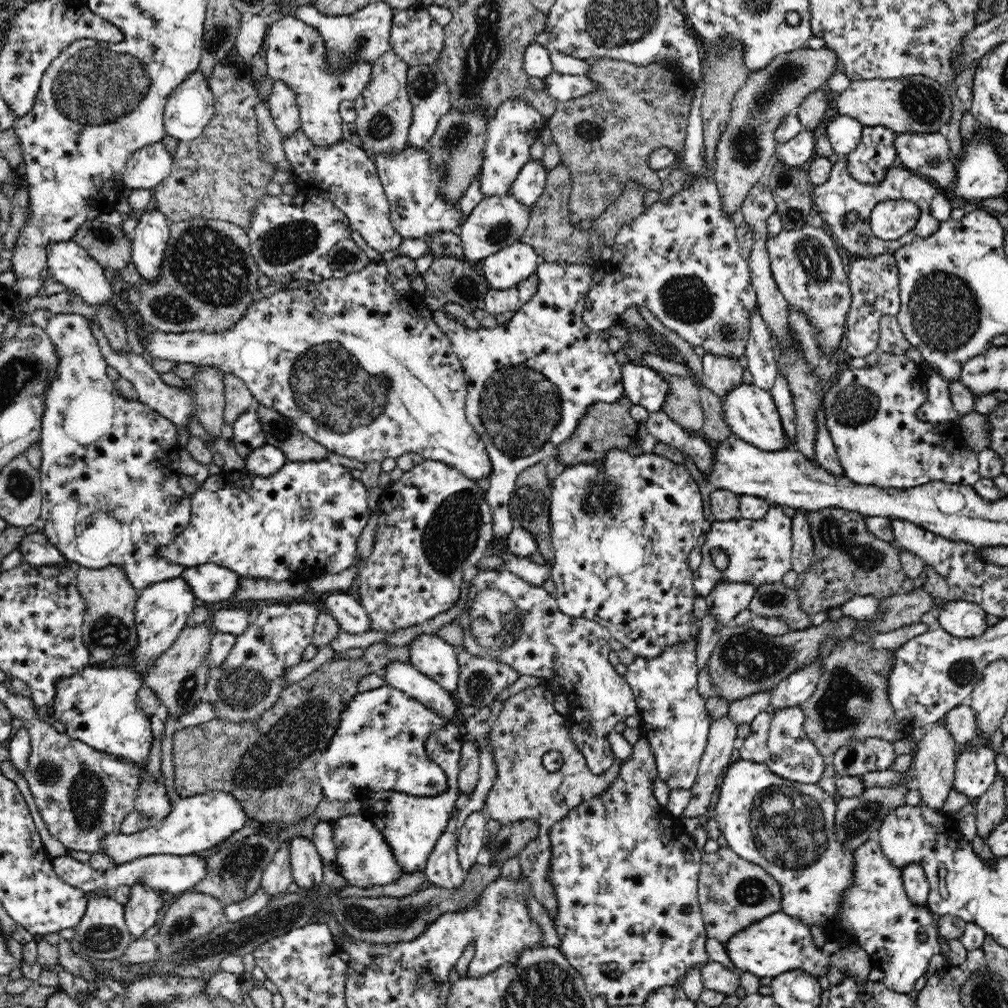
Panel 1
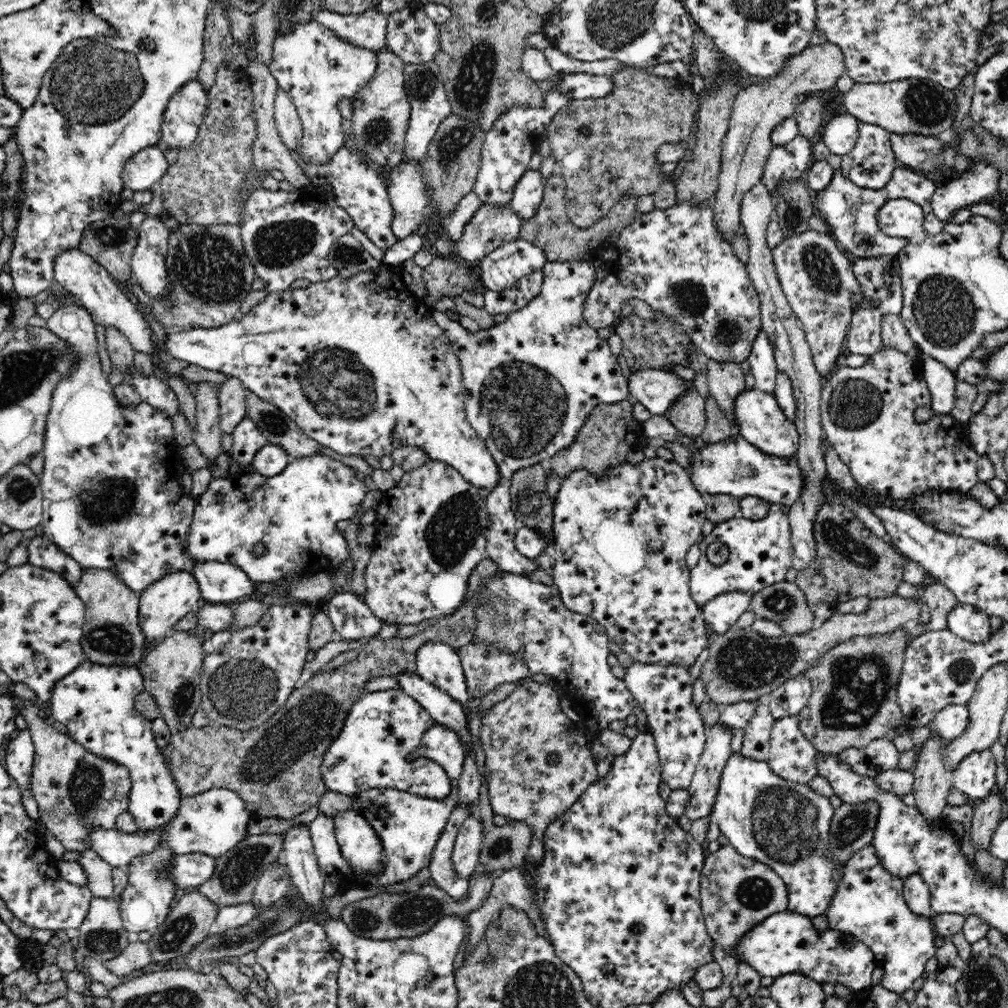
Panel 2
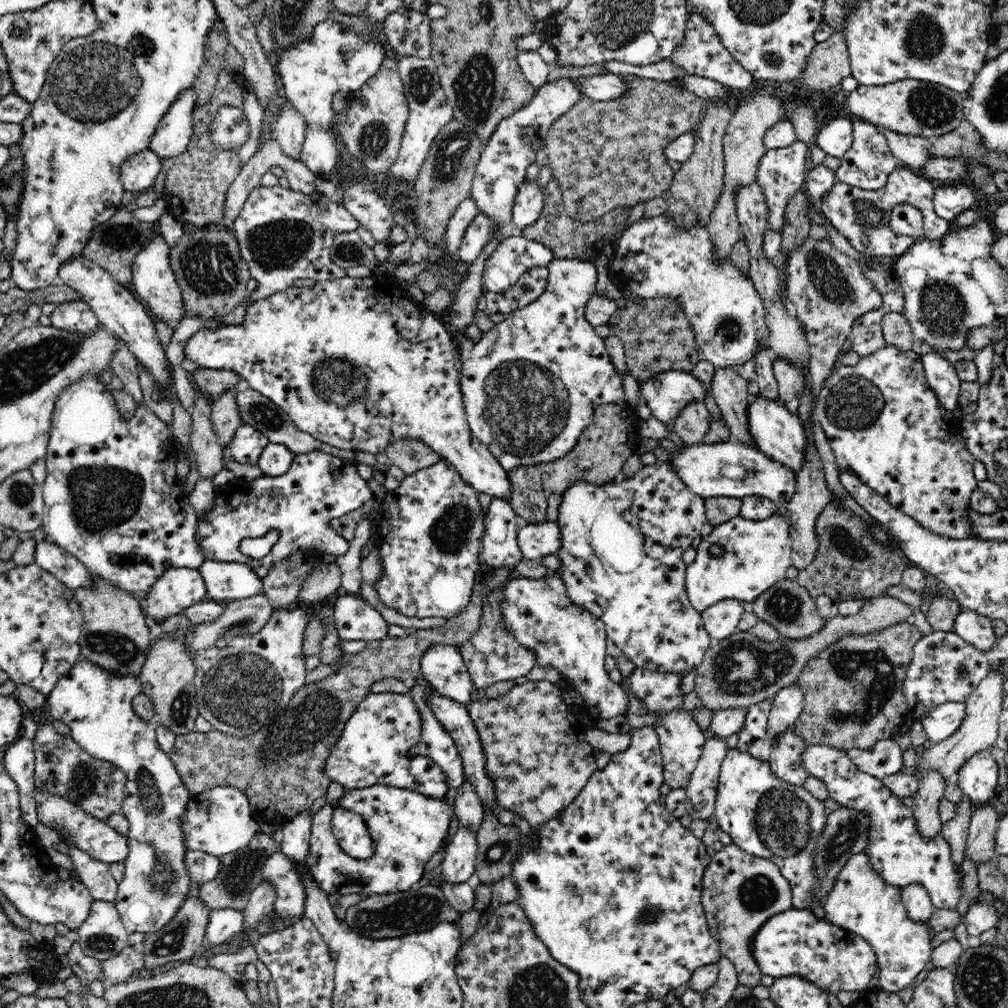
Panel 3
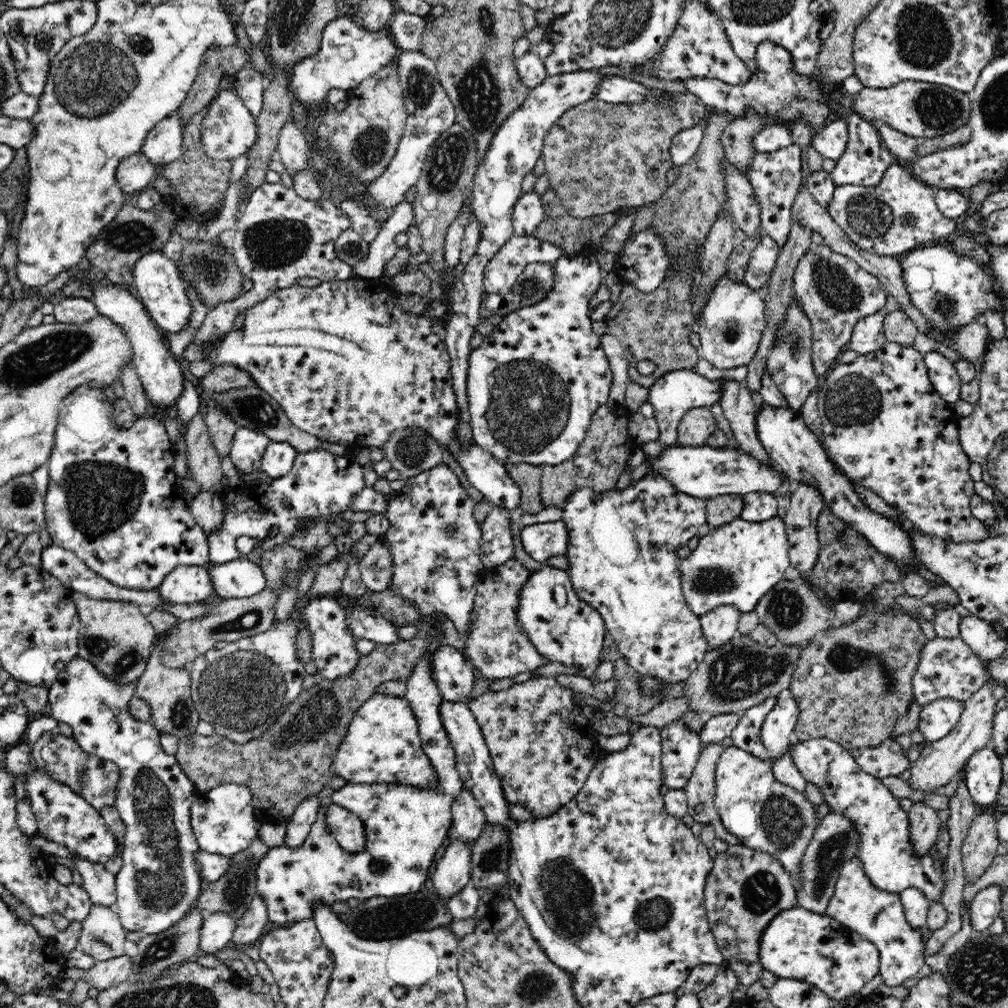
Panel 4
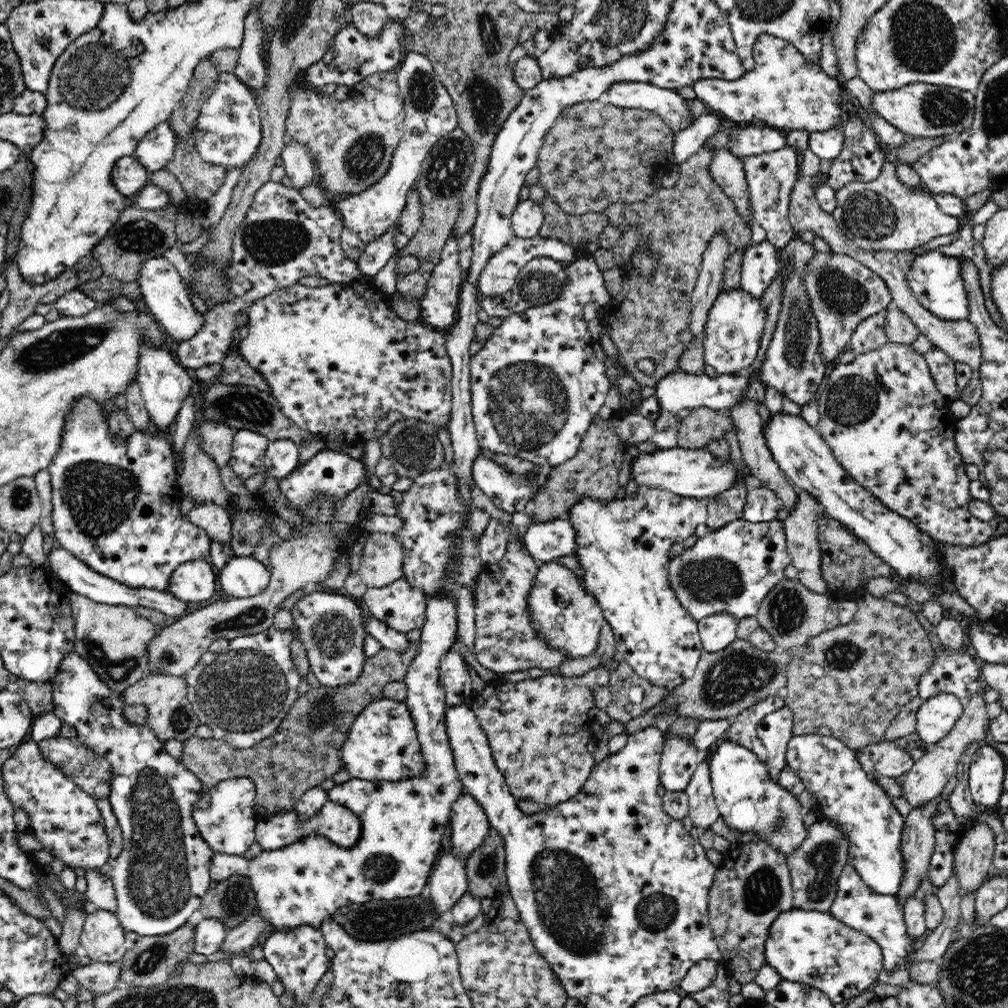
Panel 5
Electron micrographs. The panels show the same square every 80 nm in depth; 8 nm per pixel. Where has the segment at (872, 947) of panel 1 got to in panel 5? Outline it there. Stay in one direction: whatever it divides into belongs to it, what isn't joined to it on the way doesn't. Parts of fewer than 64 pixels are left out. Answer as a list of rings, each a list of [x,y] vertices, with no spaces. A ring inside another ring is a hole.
[[[850,863],[844,865],[836,887],[836,898],[829,908],[829,913],[836,920],[858,932],[863,932],[880,945],[883,970],[890,974],[900,970],[909,974],[911,966],[916,964],[916,960],[911,960],[911,956],[916,952],[913,947],[916,941],[908,934],[903,905],[896,895],[874,892]]]

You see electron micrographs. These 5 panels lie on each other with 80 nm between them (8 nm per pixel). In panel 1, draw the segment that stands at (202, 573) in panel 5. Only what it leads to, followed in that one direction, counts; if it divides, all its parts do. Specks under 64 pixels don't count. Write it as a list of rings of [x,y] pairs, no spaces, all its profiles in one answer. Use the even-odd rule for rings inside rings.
[[[178,577],[172,580],[164,580],[164,582],[156,582],[144,588],[139,592],[139,598],[135,605],[135,624],[137,629],[138,641],[136,648],[128,654],[124,660],[114,660],[112,663],[104,664],[118,667],[128,667],[143,678],[146,671],[149,671],[154,665],[155,660],[159,659],[163,652],[166,652],[176,642],[180,632],[188,624],[188,616],[191,616],[192,611],[197,606],[196,599],[188,584],[183,582],[183,579]]]

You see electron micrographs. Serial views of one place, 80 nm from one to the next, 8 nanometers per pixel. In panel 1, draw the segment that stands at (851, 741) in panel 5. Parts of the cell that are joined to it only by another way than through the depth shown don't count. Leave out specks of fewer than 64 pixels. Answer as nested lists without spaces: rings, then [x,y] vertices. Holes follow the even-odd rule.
[[[840,641],[825,658],[816,691],[803,703],[804,730],[827,759],[848,740],[878,737],[891,743],[907,735],[888,697],[886,680],[892,670],[892,650],[872,649],[872,641]]]

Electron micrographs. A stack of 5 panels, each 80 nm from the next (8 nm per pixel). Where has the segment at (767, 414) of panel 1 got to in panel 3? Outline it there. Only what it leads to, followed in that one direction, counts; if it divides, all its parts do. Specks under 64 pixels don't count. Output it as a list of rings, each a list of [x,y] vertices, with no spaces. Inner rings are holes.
[[[757,394],[750,396],[748,404],[748,434],[756,446],[766,456],[772,457],[772,460],[798,471],[802,466],[802,456],[804,456],[804,427],[800,426],[800,421],[792,416],[792,413],[783,406],[779,401],[770,400],[766,396]]]

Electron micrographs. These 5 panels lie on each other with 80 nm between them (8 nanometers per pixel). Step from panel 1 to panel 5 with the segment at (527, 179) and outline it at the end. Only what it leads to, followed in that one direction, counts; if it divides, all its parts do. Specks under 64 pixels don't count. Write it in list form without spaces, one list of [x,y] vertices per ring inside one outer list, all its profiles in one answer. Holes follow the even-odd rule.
[[[530,197],[518,201],[511,219],[515,236],[532,238],[538,235],[543,223],[544,210],[540,203],[530,199]]]

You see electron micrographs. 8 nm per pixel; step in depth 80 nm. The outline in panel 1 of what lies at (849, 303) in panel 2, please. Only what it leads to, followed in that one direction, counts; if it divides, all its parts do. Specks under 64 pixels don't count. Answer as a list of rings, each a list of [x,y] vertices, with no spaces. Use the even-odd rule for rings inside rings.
[[[806,224],[800,229],[782,228],[776,236],[767,233],[764,243],[770,259],[770,273],[778,290],[793,308],[799,308],[811,320],[817,330],[819,346],[823,346],[826,355],[832,355],[842,340],[851,304],[848,276],[838,255],[836,241],[827,228]]]

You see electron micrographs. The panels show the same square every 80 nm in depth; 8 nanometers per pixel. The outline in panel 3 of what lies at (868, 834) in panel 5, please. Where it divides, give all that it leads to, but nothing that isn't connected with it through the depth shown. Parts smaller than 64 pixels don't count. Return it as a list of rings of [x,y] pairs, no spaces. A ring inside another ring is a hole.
[[[810,745],[803,752],[803,765],[804,768],[807,768],[810,775],[816,776],[816,778],[825,782],[829,797],[834,798],[838,804],[853,808],[854,810],[869,812],[872,830],[870,831],[870,841],[867,842],[864,851],[870,857],[872,868],[875,868],[888,884],[902,888],[912,884],[912,882],[917,882],[926,888],[936,909],[956,909],[960,898],[962,898],[964,873],[961,864],[957,866],[953,862],[951,844],[948,844],[948,841],[942,837],[942,832],[936,834],[934,839],[922,837],[922,833],[920,833],[914,818],[913,810],[904,805],[899,796],[896,796],[890,789],[886,788],[881,779],[870,776],[865,772],[860,772],[860,769],[843,750],[826,745]]]

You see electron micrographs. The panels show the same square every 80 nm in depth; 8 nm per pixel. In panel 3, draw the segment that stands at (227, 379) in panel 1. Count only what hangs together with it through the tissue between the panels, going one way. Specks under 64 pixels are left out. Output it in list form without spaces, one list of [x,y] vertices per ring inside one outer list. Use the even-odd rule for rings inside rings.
[[[228,388],[212,402],[211,421],[223,447],[231,442],[236,429],[243,423],[237,394],[234,388]]]

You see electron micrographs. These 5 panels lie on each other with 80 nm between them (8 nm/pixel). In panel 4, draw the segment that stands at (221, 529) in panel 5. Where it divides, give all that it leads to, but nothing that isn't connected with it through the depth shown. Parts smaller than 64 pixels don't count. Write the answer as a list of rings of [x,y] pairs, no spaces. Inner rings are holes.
[[[200,490],[189,503],[192,516],[205,532],[212,532],[222,524],[222,501],[220,495],[211,490]]]

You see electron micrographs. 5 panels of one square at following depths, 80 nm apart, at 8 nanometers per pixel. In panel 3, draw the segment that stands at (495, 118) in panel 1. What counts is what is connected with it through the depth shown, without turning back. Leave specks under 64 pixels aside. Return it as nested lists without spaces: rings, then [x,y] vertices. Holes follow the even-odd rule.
[[[566,78],[552,84],[545,83],[538,88],[532,102],[517,109],[498,124],[488,143],[483,146],[475,168],[471,196],[478,204],[480,212],[496,223],[497,236],[502,240],[517,232],[512,221],[512,208],[519,185],[526,179],[526,168],[536,161],[538,150],[545,147],[552,124],[581,99],[583,96],[573,80]]]

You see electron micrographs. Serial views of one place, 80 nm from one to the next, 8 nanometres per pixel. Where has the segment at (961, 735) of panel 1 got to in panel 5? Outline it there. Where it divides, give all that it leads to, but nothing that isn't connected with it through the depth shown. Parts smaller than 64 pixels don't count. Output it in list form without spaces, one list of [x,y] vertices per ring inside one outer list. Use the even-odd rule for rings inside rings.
[[[940,694],[923,702],[916,712],[919,738],[933,746],[943,739],[963,712],[964,701],[952,694]]]

